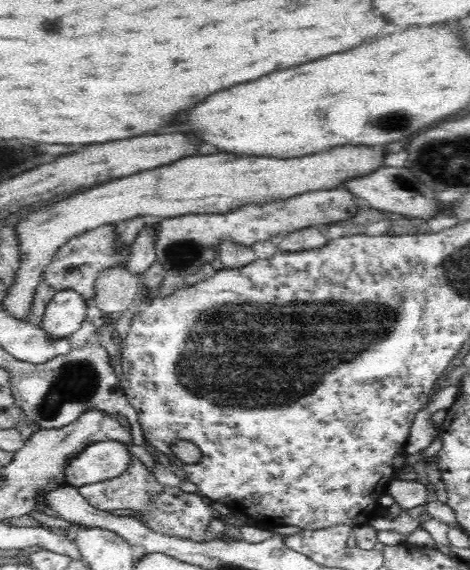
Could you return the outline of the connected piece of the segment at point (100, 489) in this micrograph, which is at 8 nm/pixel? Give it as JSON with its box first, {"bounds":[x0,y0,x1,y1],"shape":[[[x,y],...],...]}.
{"bounds":[78,455,241,541],"shape":[[[131,455],[131,465],[120,477],[111,478],[100,483],[85,485],[78,489],[80,495],[96,509],[103,512],[111,512],[117,509],[134,510],[143,517],[140,518],[143,525],[162,535],[186,537],[190,541],[235,541],[241,538],[235,531],[231,533],[220,532],[217,535],[209,532],[208,524],[218,515],[211,505],[207,505],[202,497],[193,493],[184,493],[180,487],[161,486],[152,470],[147,468],[139,458]]]}

